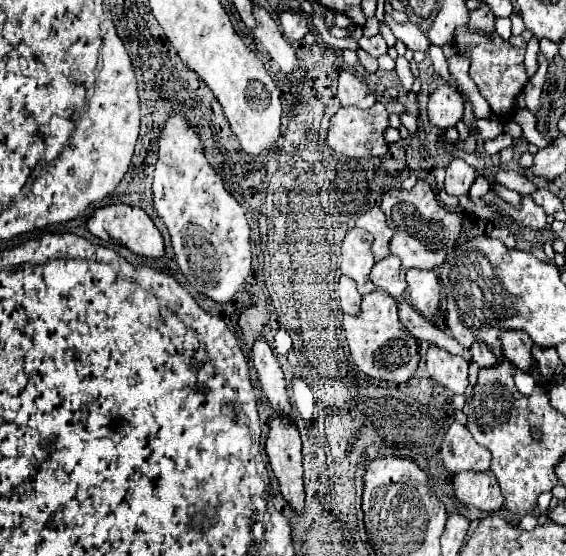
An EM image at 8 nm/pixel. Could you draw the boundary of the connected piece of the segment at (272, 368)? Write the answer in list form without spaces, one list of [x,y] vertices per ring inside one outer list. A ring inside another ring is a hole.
[[[258,336],[252,346],[252,360],[254,368],[258,372],[258,380],[262,384],[262,390],[266,392],[272,408],[282,414],[290,414],[290,402],[286,392],[286,380],[282,374],[282,368],[264,336]]]

